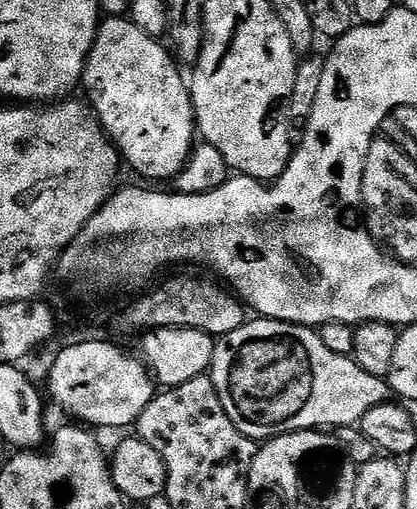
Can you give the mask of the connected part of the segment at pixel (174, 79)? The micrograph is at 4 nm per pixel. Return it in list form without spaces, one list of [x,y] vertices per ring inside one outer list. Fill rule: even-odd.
[[[103,18],[82,83],[93,114],[119,156],[146,179],[170,181],[182,172],[196,146],[196,124],[187,80],[178,72],[175,56],[162,45],[129,18]]]

